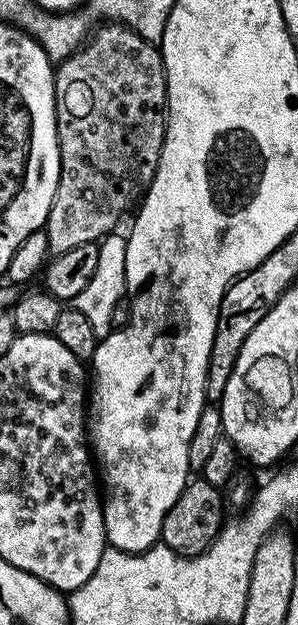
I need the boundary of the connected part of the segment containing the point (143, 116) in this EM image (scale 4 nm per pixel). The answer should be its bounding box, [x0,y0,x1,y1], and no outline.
[42,21,168,256]

